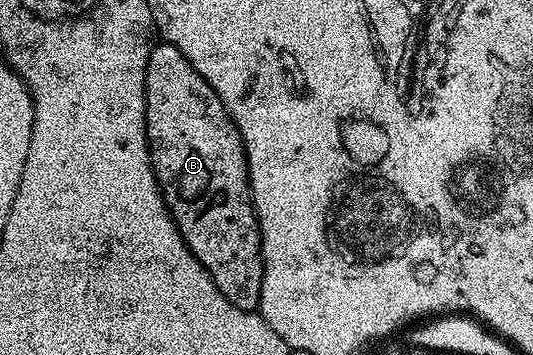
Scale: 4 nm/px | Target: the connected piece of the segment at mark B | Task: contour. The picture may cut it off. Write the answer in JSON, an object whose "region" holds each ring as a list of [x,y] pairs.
{"region":[[[156,44],[151,50],[149,64],[145,68],[145,100],[147,101],[147,145],[151,147],[151,167],[155,170],[155,181],[159,183],[159,191],[167,201],[171,219],[177,224],[193,256],[197,256],[197,260],[207,269],[213,284],[217,284],[221,296],[225,296],[229,304],[237,304],[237,308],[258,311],[261,284],[265,277],[263,241],[259,235],[259,219],[255,216],[255,206],[251,203],[251,182],[247,178],[247,153],[243,147],[239,129],[235,127],[235,122],[229,116],[225,104],[221,104],[217,92],[213,92],[213,88],[197,72],[197,68],[193,68],[193,64],[189,64],[189,60],[185,60],[185,56],[177,52],[177,48],[166,44]]]}

